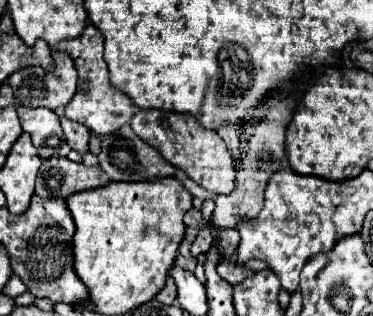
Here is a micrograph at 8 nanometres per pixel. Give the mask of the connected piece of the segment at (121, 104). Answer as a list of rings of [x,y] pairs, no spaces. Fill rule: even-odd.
[[[87,25],[83,35],[77,39],[69,39],[69,41],[61,41],[57,45],[57,49],[69,53],[69,57],[75,63],[75,69],[79,73],[79,81],[77,81],[77,93],[75,97],[69,101],[69,105],[65,107],[63,115],[75,123],[85,125],[91,133],[95,135],[111,135],[113,131],[117,131],[119,127],[127,125],[131,121],[131,117],[137,113],[135,105],[131,105],[129,97],[123,97],[111,83],[109,83],[109,71],[107,71],[107,63],[103,59],[103,35],[99,33],[99,29],[95,29],[93,25]]]

